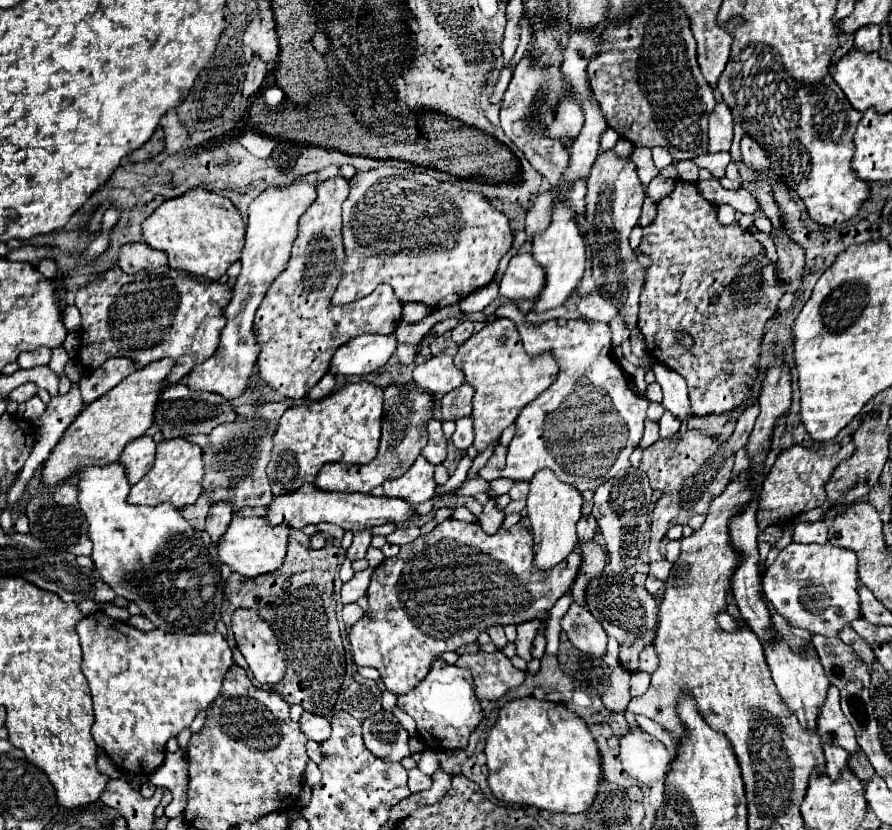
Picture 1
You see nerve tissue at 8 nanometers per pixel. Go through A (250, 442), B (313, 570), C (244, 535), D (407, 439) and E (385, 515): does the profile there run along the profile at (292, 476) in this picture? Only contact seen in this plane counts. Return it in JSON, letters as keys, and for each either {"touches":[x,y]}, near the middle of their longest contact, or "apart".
{"A":{"touches":[269,462]},"B":"apart","C":"apart","D":{"touches":[377,450]},"E":{"touches":[295,491]}}

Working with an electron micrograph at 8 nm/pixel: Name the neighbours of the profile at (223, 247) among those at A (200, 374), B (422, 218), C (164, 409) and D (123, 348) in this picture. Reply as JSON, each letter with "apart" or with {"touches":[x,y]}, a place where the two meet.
{"A":{"touches":[244,241]},"B":"apart","C":"apart","D":{"touches":[191,274]}}

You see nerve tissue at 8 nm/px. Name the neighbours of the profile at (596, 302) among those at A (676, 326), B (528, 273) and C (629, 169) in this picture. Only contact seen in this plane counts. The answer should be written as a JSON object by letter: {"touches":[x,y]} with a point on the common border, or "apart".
{"A":"apart","B":"apart","C":{"touches":[608,300]}}

